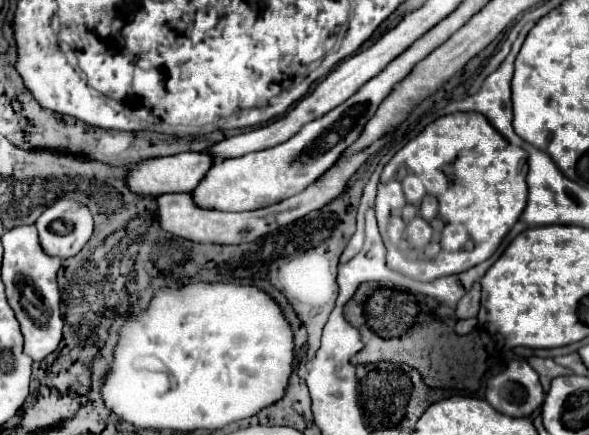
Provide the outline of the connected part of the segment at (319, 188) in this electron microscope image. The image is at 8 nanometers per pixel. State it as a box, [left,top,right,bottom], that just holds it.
[157,133,393,245]

